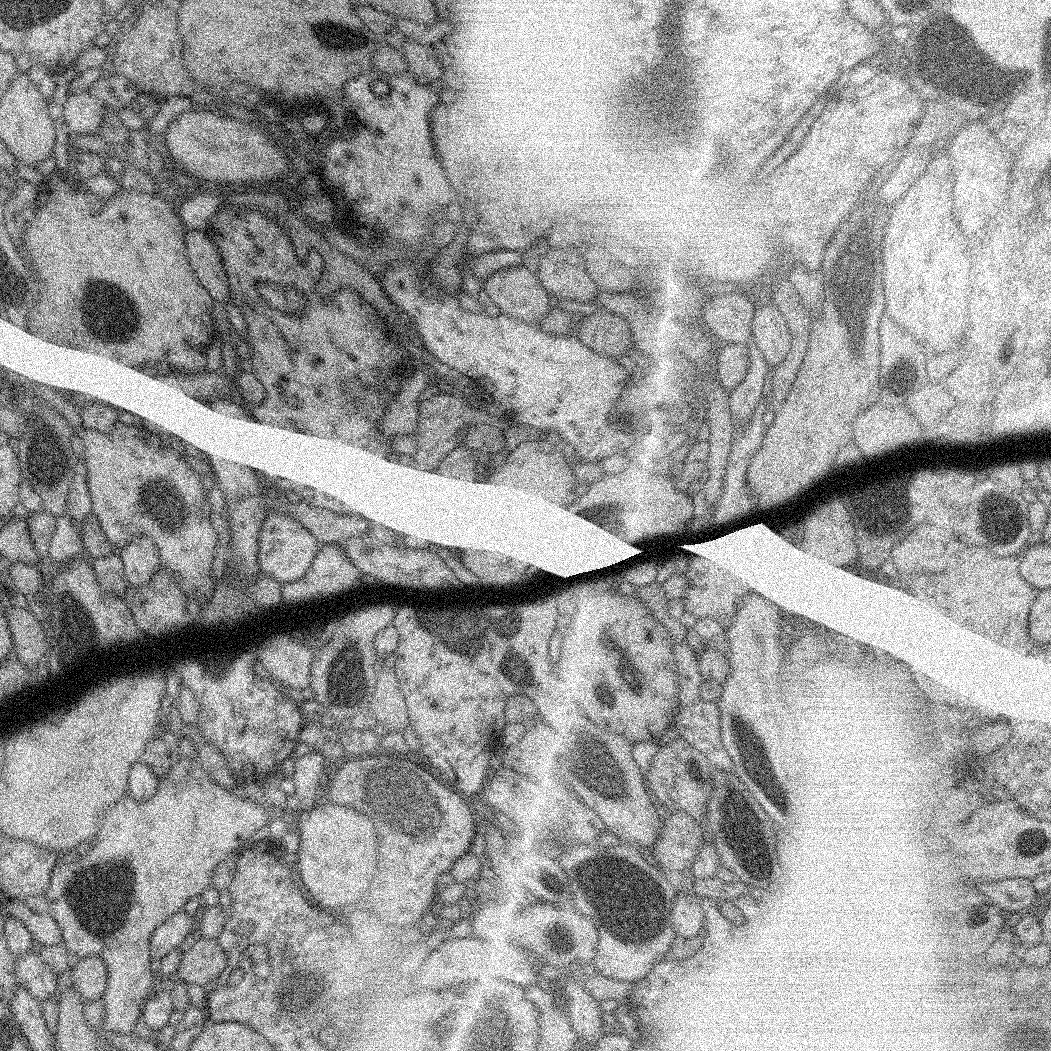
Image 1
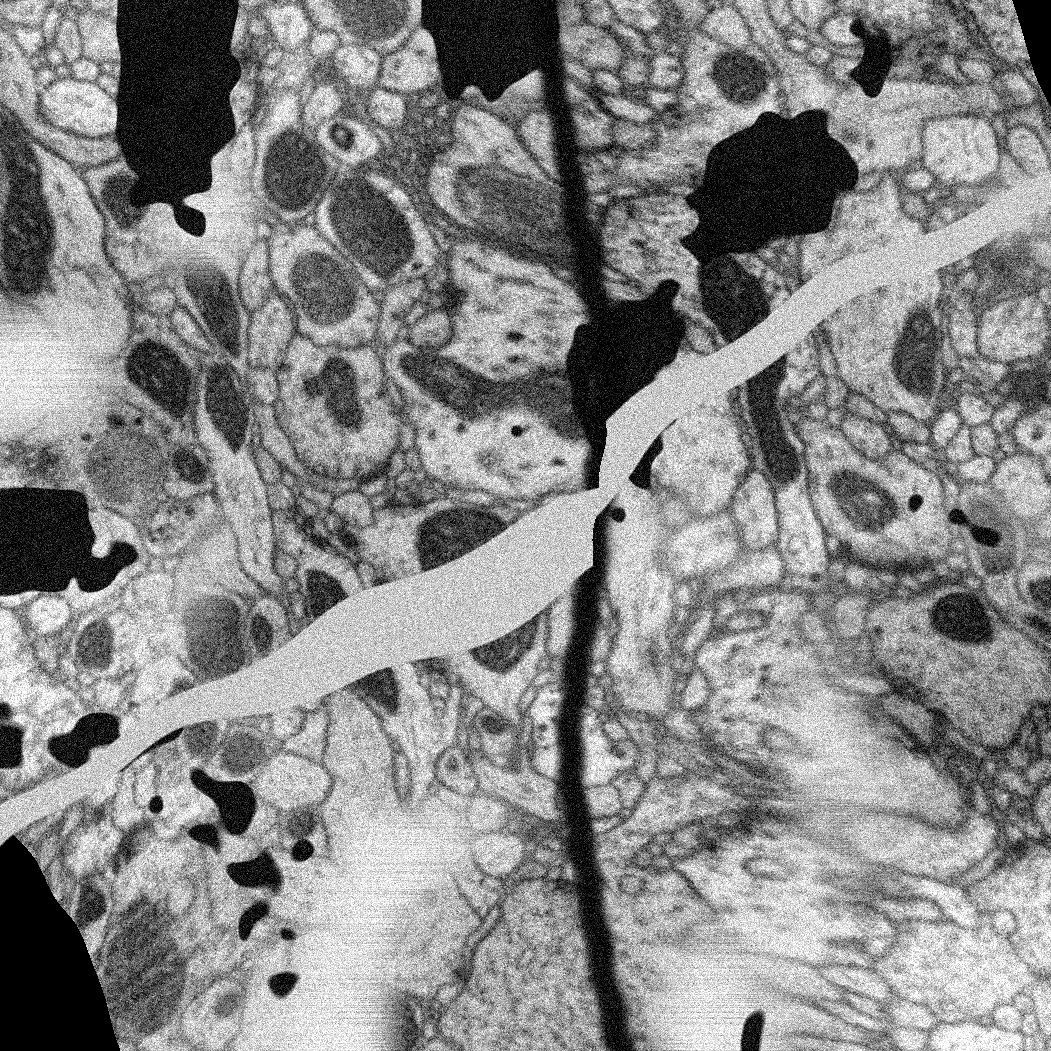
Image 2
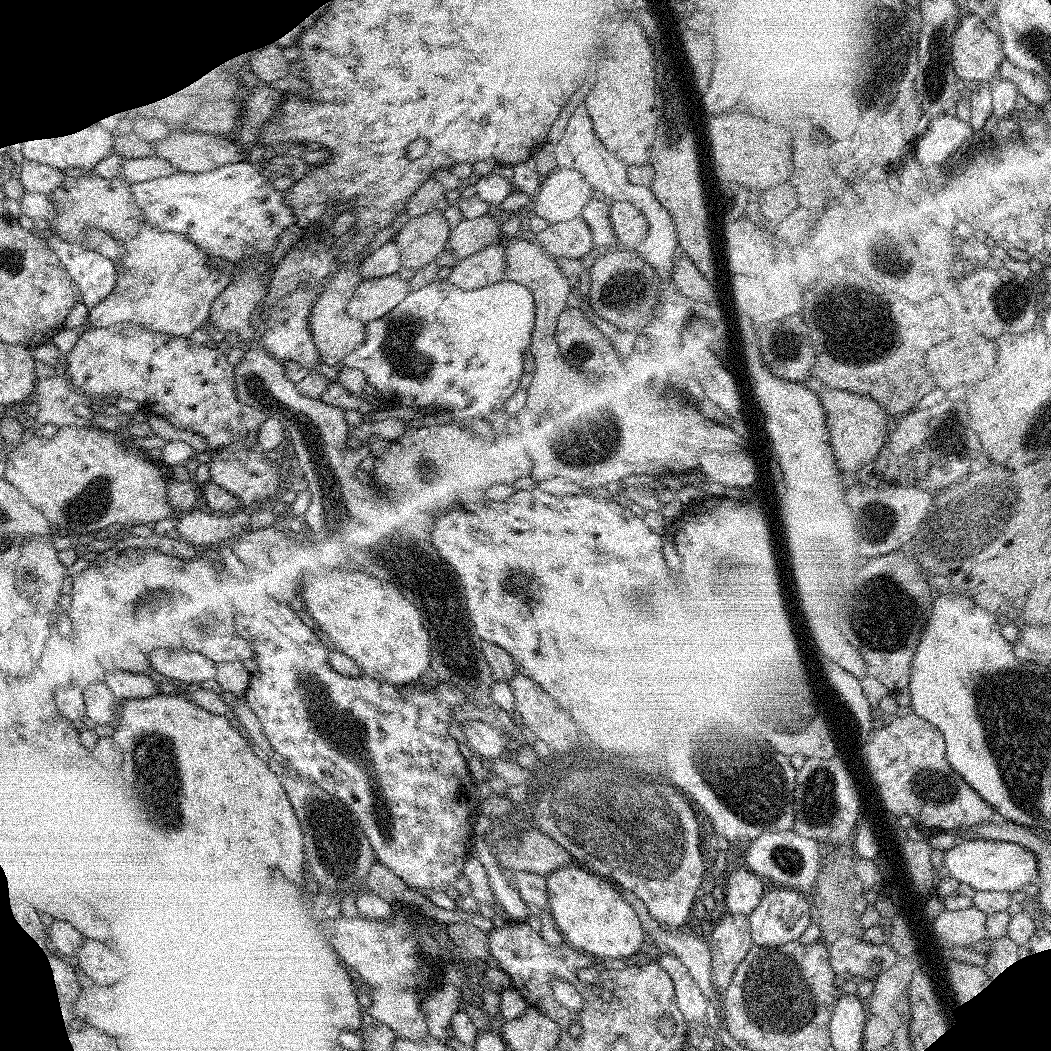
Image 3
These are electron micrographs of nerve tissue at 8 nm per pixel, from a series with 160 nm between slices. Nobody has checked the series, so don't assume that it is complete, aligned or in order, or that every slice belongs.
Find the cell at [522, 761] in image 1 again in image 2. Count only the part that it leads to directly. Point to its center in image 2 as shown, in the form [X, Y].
[398, 298]

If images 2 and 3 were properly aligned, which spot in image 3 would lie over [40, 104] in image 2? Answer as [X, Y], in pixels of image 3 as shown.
[1026, 863]

